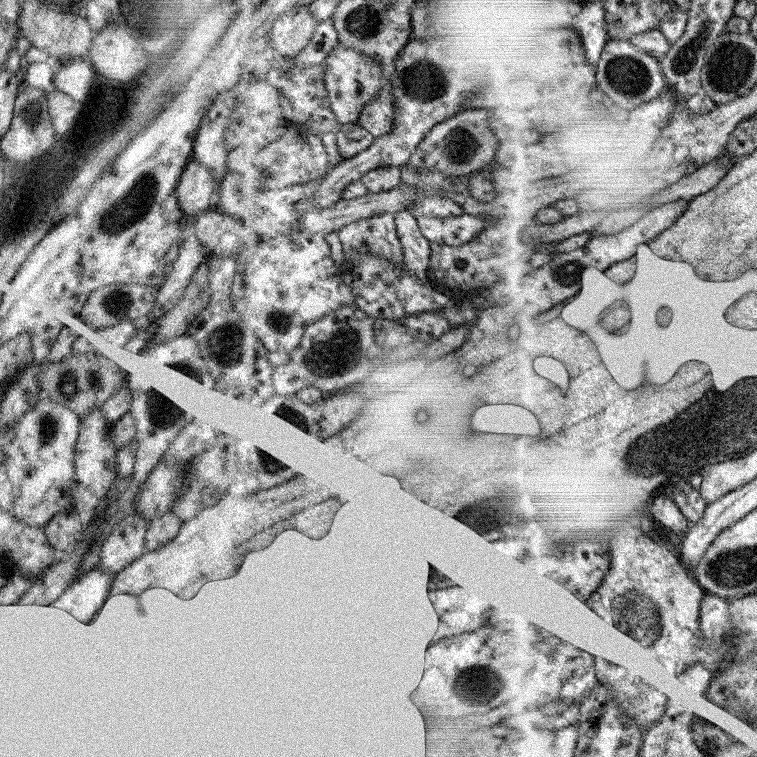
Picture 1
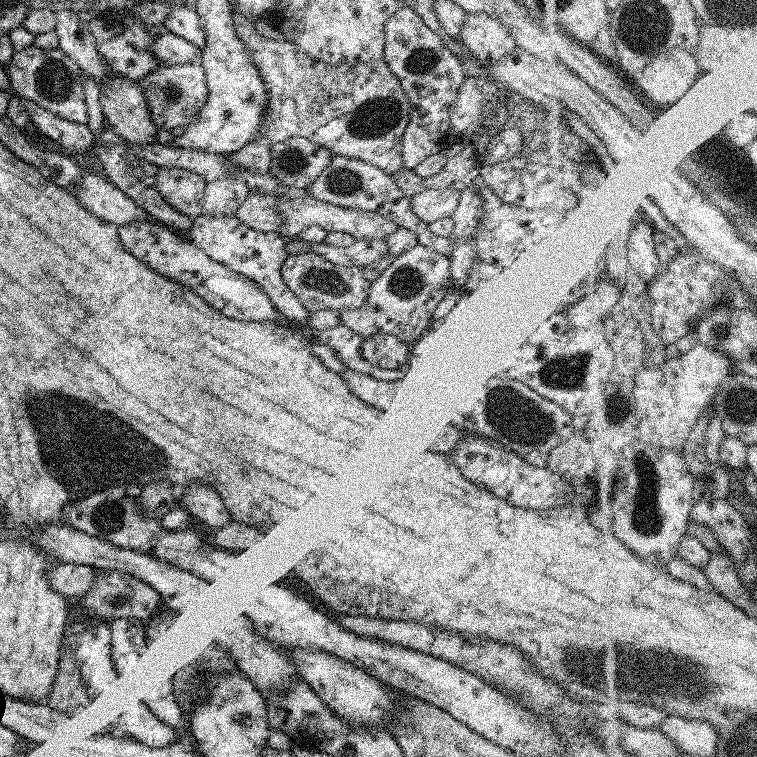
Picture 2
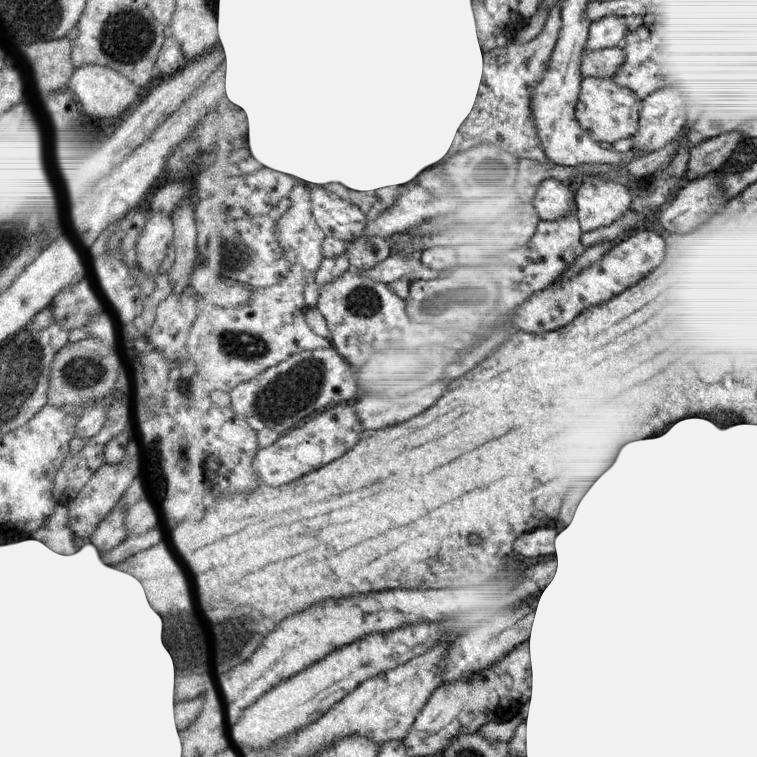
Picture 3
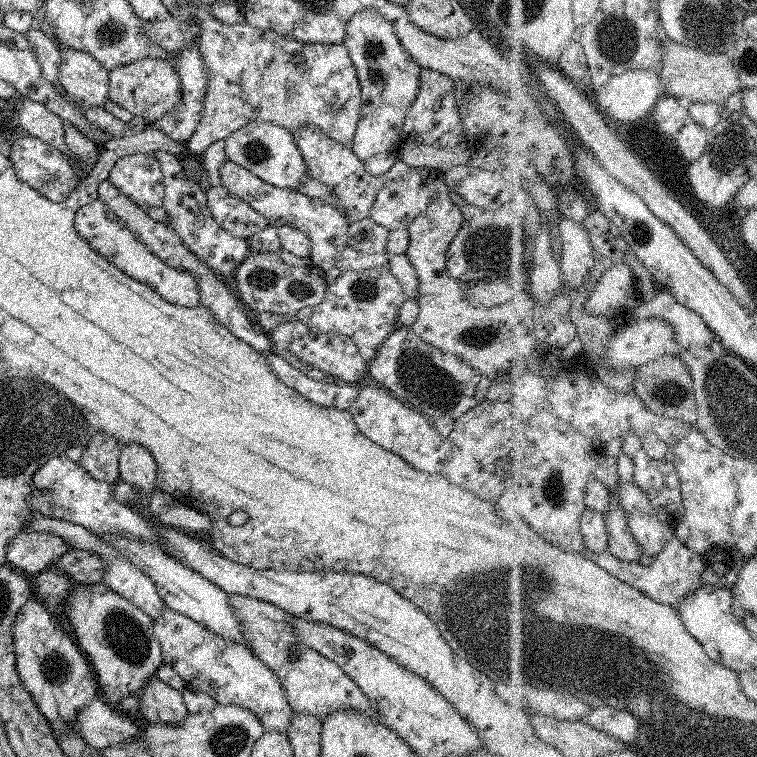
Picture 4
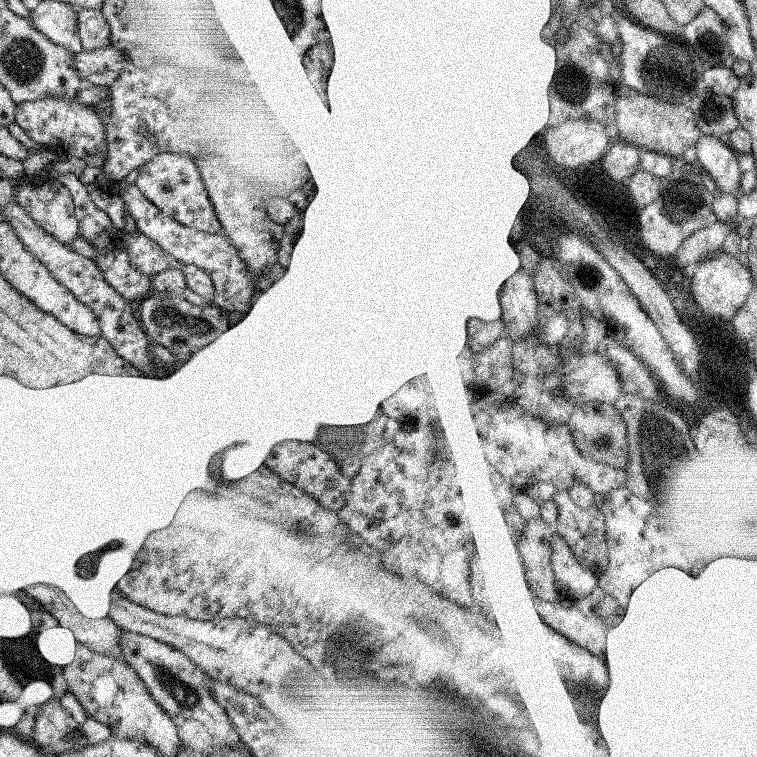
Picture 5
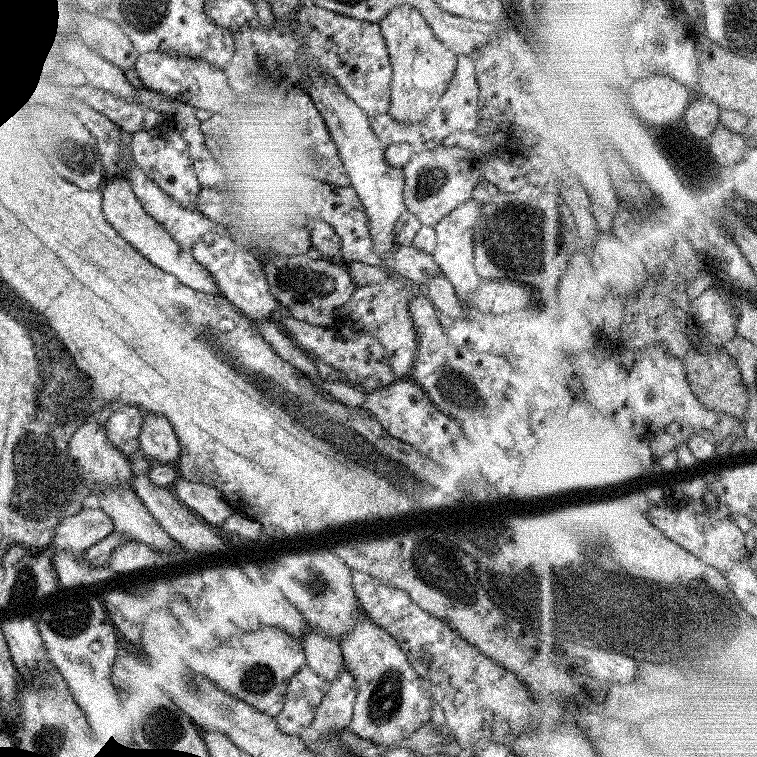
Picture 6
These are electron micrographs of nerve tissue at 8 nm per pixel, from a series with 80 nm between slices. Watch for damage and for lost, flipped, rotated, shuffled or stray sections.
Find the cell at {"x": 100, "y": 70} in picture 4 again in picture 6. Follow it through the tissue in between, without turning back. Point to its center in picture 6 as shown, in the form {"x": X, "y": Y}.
{"x": 105, "y": 37}

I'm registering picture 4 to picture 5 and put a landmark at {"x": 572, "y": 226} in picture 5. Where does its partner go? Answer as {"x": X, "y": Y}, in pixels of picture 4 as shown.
{"x": 623, "y": 184}

